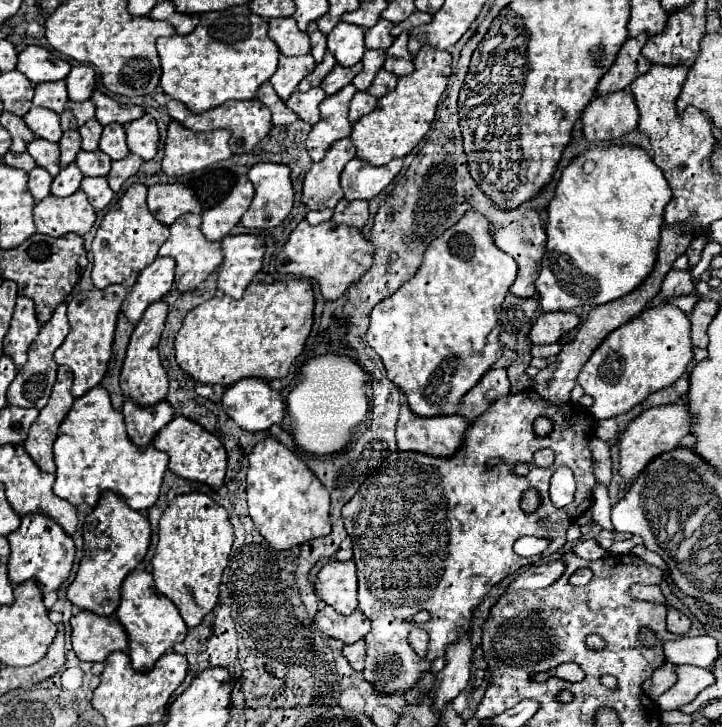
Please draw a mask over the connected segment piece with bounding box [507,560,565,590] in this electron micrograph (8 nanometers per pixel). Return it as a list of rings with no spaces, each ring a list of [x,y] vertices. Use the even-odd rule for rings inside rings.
[[[553,560],[543,566],[531,566],[527,572],[523,572],[517,580],[509,584],[507,590],[537,590],[537,588],[547,588],[555,580],[559,580],[565,572],[565,562],[563,560]]]

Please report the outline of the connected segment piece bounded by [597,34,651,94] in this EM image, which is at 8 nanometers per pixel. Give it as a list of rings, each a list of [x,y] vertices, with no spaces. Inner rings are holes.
[[[639,34],[637,38],[629,38],[621,46],[613,66],[599,80],[599,86],[597,86],[599,94],[611,94],[611,92],[629,88],[629,84],[635,78],[639,78],[643,72],[647,72],[651,68],[649,60],[643,58],[643,54],[641,54],[641,48],[647,42],[647,38],[649,38],[647,34]]]

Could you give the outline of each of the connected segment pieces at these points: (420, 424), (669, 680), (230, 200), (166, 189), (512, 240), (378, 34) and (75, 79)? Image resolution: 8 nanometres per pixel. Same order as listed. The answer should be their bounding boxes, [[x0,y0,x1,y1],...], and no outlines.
[[397,404,469,458],[649,662,677,700],[201,176,255,242],[147,184,203,226],[493,210,545,298],[365,20,393,50],[65,66,95,102]]

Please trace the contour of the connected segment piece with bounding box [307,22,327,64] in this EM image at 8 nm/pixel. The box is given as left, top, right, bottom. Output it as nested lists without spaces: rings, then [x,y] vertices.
[[[311,22],[311,24],[309,24],[307,34],[309,34],[309,38],[311,38],[311,54],[313,54],[315,62],[319,64],[319,62],[323,60],[325,50],[327,50],[327,40],[325,40],[325,34],[321,34],[321,32],[317,30],[317,24],[315,24],[315,22]]]

